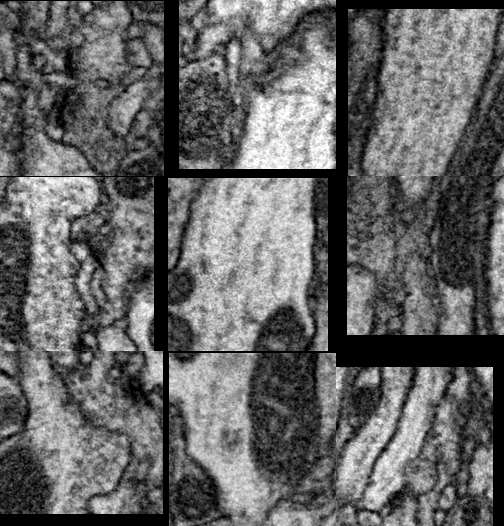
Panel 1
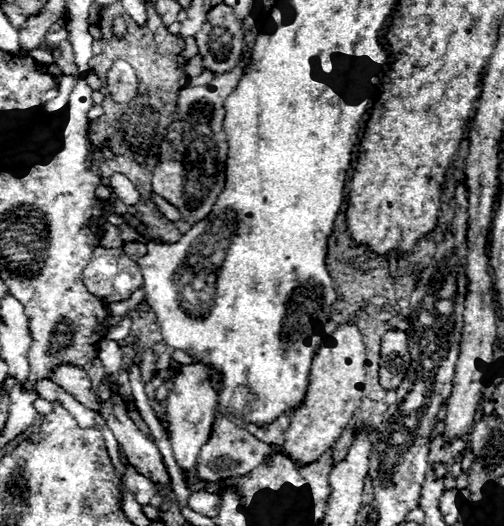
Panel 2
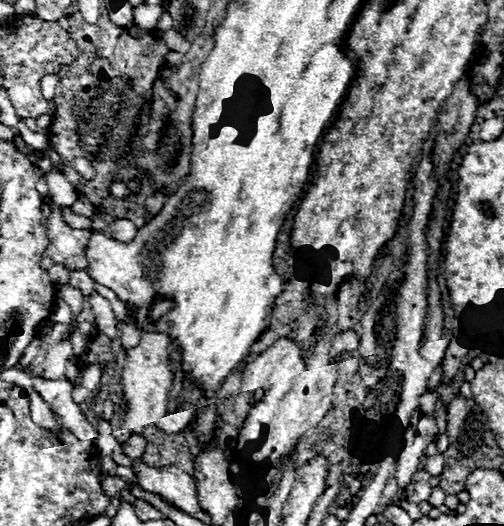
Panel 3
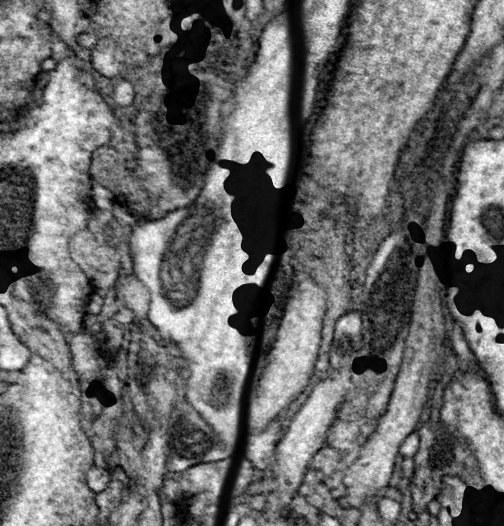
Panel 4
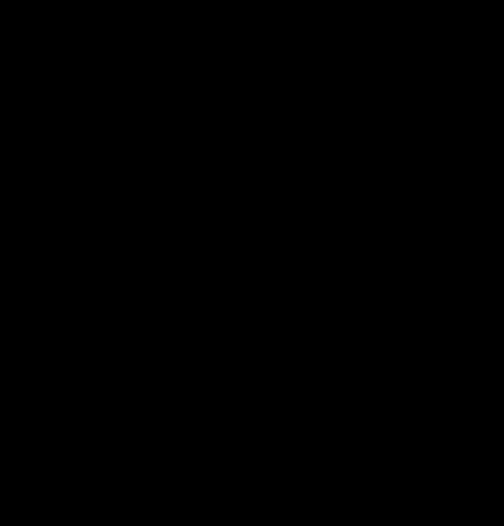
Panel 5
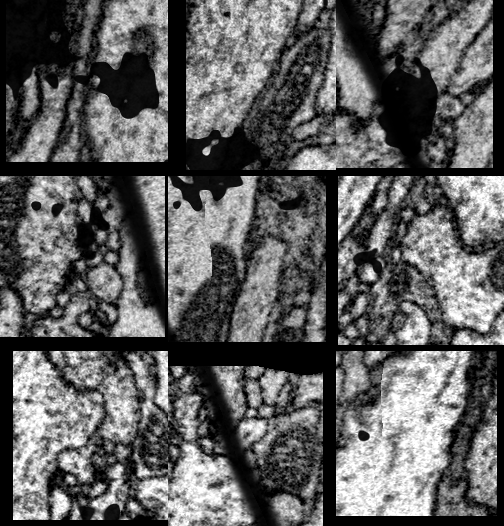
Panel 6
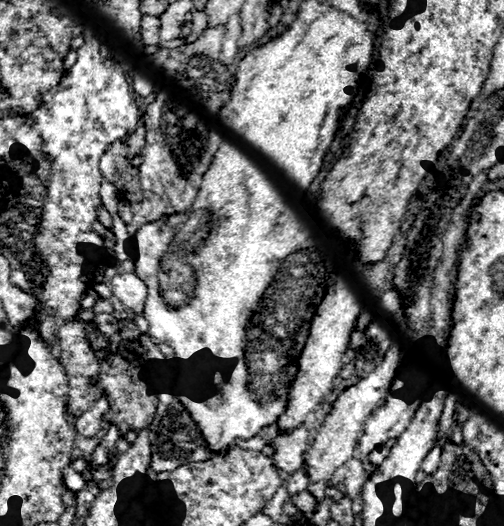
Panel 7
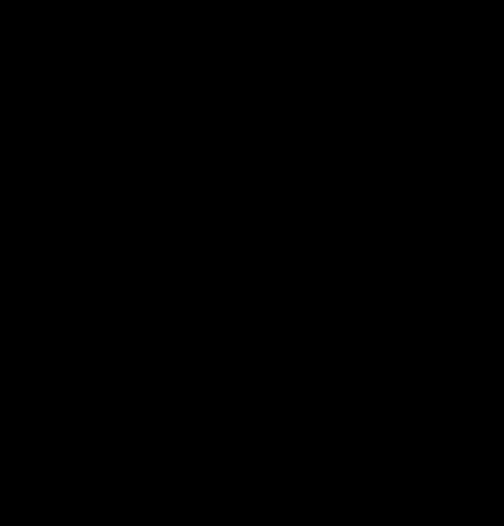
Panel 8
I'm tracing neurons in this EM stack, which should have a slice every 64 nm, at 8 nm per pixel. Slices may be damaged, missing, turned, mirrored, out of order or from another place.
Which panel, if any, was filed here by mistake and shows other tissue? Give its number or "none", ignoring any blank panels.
none

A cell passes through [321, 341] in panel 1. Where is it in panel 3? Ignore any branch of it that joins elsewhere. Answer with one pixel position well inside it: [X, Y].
[304, 380]

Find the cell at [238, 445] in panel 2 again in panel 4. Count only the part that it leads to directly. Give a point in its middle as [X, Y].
[185, 450]

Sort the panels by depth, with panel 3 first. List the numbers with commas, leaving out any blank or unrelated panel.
3, 2, 4, 7, 6, 1

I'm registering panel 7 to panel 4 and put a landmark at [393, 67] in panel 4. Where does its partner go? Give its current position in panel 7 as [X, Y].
[412, 115]

